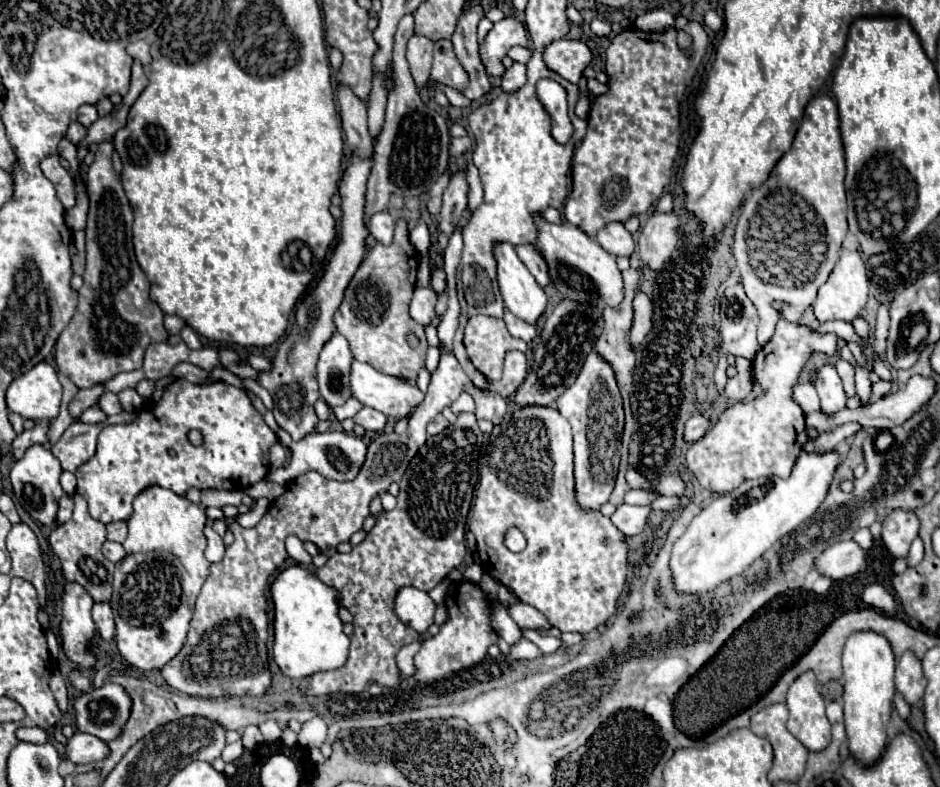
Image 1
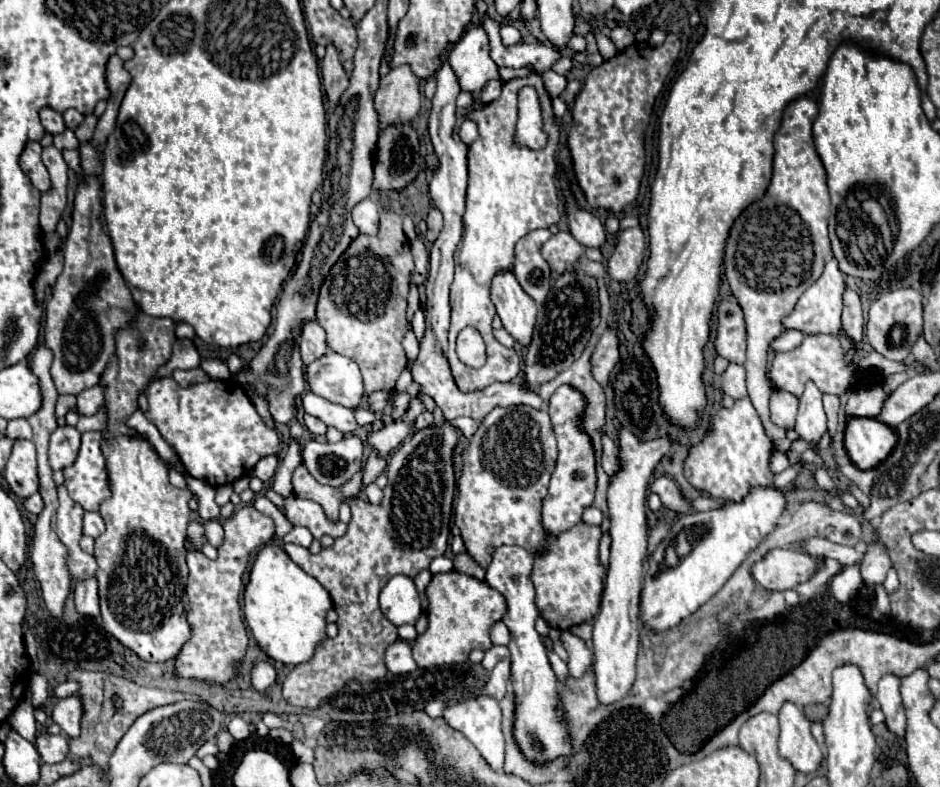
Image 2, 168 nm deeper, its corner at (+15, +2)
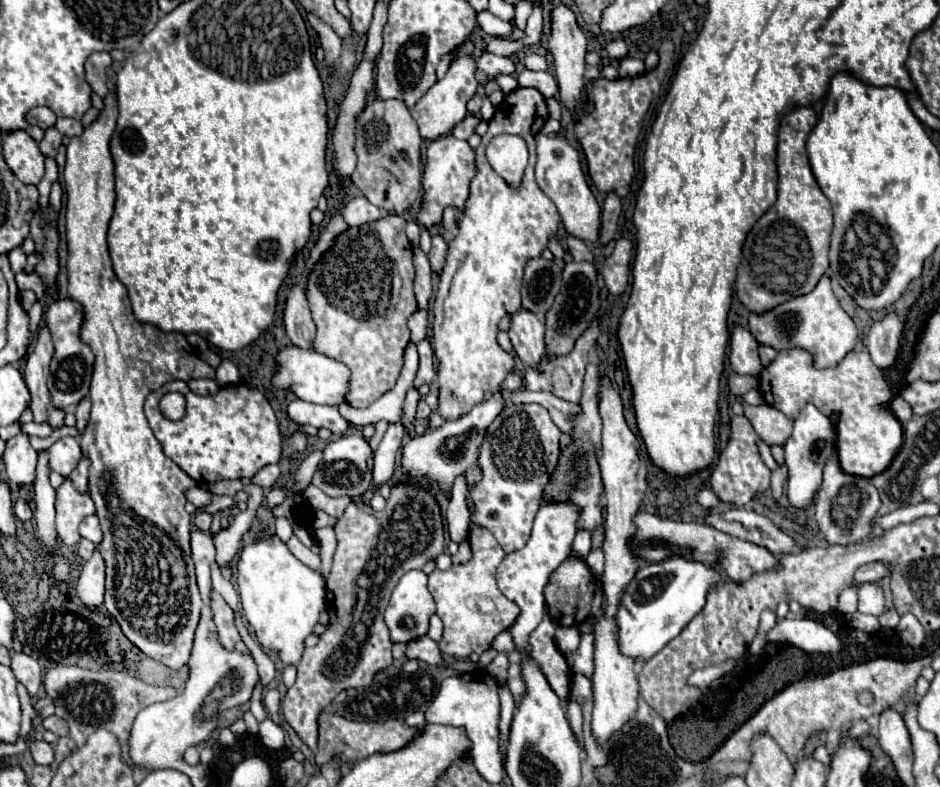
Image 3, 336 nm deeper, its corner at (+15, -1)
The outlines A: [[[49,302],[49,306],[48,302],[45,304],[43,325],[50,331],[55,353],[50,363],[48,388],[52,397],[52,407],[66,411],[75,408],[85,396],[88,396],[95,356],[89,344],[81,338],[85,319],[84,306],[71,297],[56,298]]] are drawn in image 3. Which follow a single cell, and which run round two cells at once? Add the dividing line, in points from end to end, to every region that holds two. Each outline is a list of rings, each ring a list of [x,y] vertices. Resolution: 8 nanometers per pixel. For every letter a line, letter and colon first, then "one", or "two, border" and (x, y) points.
A: one

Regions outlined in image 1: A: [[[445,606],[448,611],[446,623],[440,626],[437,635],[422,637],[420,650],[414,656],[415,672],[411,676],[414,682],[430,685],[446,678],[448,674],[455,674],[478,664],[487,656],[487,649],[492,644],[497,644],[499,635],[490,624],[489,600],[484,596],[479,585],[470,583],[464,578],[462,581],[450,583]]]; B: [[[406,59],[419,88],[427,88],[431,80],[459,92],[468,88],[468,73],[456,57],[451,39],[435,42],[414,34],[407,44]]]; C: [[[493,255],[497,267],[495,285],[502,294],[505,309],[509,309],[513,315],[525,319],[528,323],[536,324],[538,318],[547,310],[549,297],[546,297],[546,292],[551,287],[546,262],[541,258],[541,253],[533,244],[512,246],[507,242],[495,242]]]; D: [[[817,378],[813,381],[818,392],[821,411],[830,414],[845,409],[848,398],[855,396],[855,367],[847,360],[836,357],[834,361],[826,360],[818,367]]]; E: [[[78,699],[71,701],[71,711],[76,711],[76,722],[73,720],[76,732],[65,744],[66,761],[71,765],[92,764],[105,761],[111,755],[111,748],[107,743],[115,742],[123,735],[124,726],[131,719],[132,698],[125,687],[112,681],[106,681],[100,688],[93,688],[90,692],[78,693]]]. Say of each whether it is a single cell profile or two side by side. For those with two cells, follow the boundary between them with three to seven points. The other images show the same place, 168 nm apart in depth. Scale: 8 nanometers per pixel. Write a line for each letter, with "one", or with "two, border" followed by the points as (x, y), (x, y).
A: one
B: two, border (435, 42), (433, 44), (432, 61), (428, 76), (430, 80)
C: two, border (515, 246), (514, 250), (519, 260), (532, 277), (546, 289)
D: two, border (834, 361), (835, 371), (841, 379), (843, 390), (848, 397)
E: two, border (76, 731), (80, 730), (93, 734), (101, 738), (106, 744)

